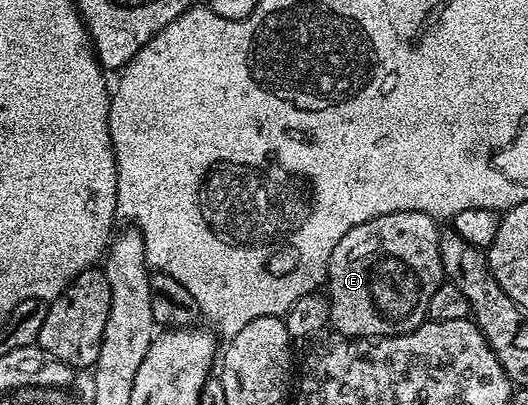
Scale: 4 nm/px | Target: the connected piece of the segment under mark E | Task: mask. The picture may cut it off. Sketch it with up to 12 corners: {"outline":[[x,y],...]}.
{"outline":[[386,213],[350,229],[328,266],[330,323],[354,339],[405,335],[422,299],[380,263],[424,245]]}

